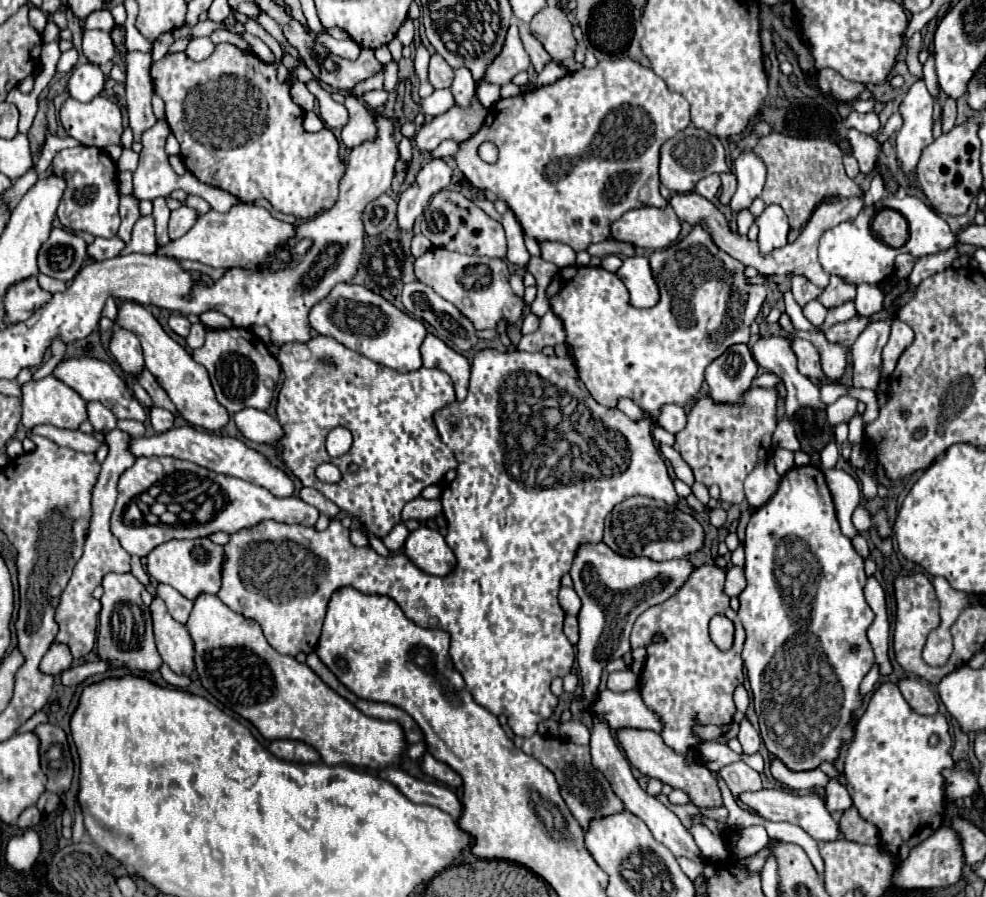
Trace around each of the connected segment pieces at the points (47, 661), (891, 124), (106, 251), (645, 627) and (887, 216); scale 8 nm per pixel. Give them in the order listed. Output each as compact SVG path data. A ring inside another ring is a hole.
M53 643L53 645L49 647L49 651L45 653L39 669L41 669L43 673L57 675L57 673L69 669L69 667L71 667L71 661L73 661L73 655L71 655L69 647L67 647L65 643Z
M895 113L895 115L891 115L891 117L889 117L889 121L887 121L885 129L877 135L877 139L879 139L879 141L885 141L885 139L887 139L887 135L891 135L893 131L899 131L901 127L903 127L903 117L901 117L899 113Z
M115 235L115 237L111 237L111 239L95 239L95 241L87 247L87 253L89 253L91 259L95 259L95 261L105 261L105 259L117 257L123 247L125 247L125 243Z
M717 565L697 567L673 599L641 613L631 631L631 645L643 645L647 649L639 679L643 703L665 723L665 745L677 755L685 755L703 743L693 731L695 725L729 725L737 711L733 691L743 685L745 679L741 661L745 631L737 613L729 607L723 583L725 571ZM713 615L725 615L735 623L735 643L729 651L719 651L709 639L707 625ZM655 635L661 635L663 641L655 641Z
M889 207L881 209L875 215L873 231L875 231L877 237L881 237L891 247L901 247L907 241L907 237L909 237L905 217L899 211L893 211Z

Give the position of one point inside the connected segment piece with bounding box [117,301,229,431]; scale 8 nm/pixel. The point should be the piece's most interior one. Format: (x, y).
(187, 384)

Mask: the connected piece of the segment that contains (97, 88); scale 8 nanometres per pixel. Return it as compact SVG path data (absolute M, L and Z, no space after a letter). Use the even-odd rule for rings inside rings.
M85 63L71 71L71 77L67 81L67 91L73 99L81 103L89 103L93 97L97 97L103 91L103 73L97 65Z

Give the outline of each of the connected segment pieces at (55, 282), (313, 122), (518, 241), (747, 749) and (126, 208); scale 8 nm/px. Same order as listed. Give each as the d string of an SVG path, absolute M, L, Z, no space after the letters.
M39 273L39 285L45 289L45 291L49 291L51 295L53 293L63 293L65 289L67 289L67 285L63 283L63 281L59 281L59 279L53 279L53 277L49 277L49 275L43 275L43 273Z
M307 111L307 113L305 113L305 123L303 123L303 127L305 127L307 131L315 133L315 131L321 131L325 125L323 125L323 121L319 119L319 115L315 115L313 111Z
M507 211L501 219L501 225L505 227L505 235L507 235L507 261L511 261L515 265L526 266L530 254L525 249L523 231L521 231L521 225L517 223L515 215L511 211Z
M747 719L741 721L741 725L739 725L739 733L737 733L737 739L739 739L739 743L741 743L745 755L753 755L753 753L759 751L761 737L759 737L759 733L753 729L753 725L751 725Z
M133 193L129 195L121 195L121 205L119 205L119 213L121 213L121 227L119 227L119 237L129 243L131 241L131 231L133 225L139 221L141 213L139 213L139 201Z

